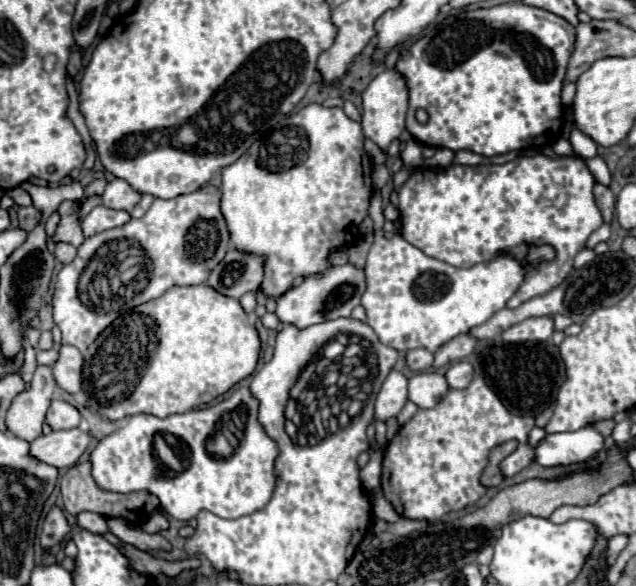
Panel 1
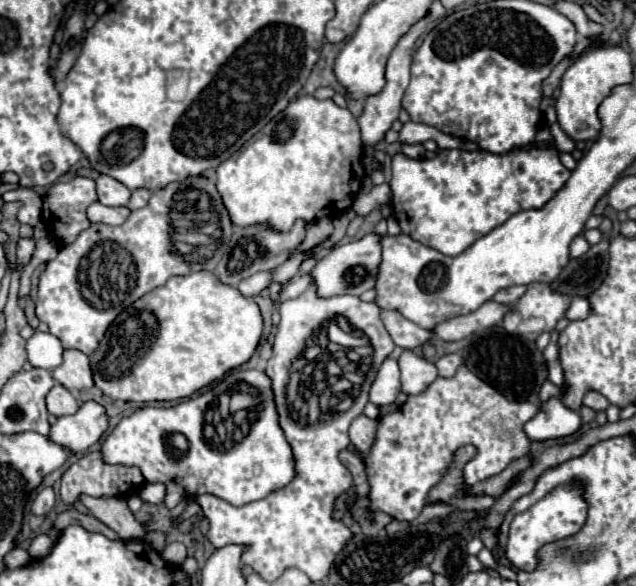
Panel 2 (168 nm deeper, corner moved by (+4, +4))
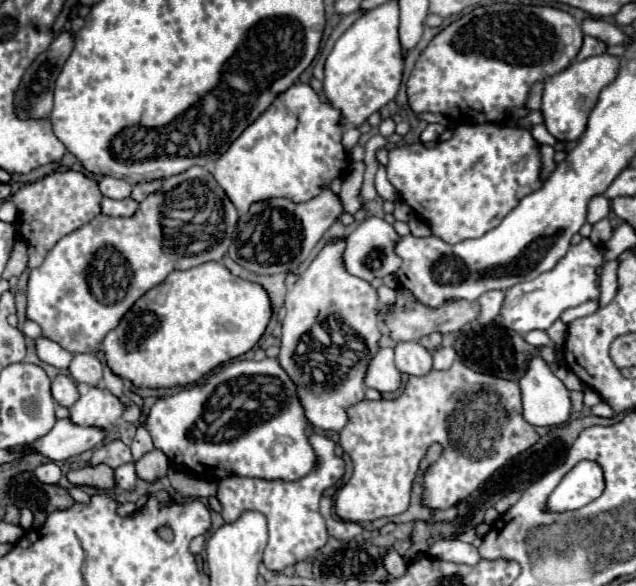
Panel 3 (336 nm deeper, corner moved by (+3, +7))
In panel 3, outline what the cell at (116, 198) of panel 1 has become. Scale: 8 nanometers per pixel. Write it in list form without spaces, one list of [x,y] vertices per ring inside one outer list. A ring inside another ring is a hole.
[[[103,177],[99,181],[99,189],[105,197],[111,197],[111,199],[127,199],[131,195],[131,185],[115,177]]]

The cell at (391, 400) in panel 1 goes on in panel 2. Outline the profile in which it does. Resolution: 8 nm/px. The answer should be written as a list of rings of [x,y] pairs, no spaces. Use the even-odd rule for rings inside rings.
[[[386,358],[384,364],[378,370],[378,376],[370,388],[370,402],[378,408],[394,404],[396,396],[400,392],[400,368],[398,362],[392,358]]]

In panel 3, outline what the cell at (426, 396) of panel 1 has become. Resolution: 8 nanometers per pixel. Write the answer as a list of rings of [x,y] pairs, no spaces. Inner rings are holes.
[[[401,341],[395,345],[395,365],[401,373],[425,375],[431,371],[431,353],[415,341]]]

